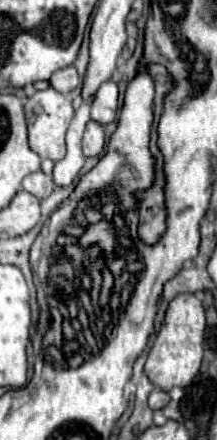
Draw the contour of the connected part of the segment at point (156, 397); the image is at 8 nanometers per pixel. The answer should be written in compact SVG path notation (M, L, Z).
M154 389L150 393L150 397L148 397L148 405L152 409L164 409L168 405L168 401L170 401L170 395L166 391L162 391L162 389Z

